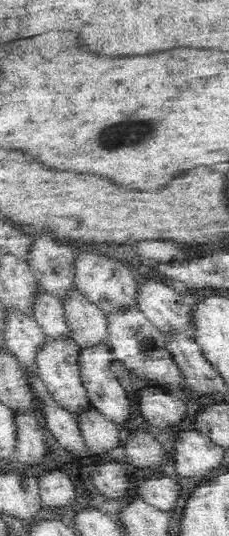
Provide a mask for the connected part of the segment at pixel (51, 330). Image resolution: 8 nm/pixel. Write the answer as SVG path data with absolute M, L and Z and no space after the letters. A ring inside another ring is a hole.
M41 289L36 307L34 318L43 328L50 342L69 343L73 341L71 328L65 317L66 311L61 301Z

